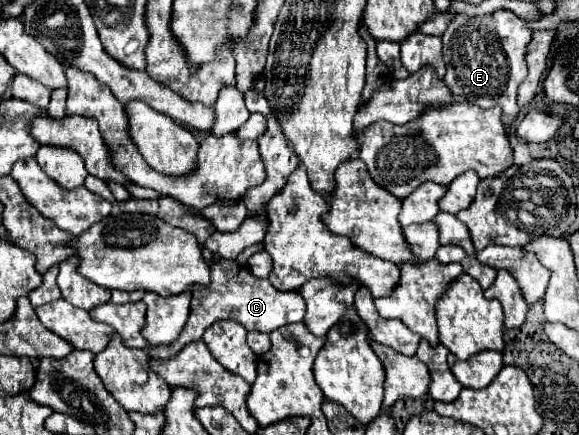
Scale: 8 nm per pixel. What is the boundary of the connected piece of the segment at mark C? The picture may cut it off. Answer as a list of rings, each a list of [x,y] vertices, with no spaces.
[[[202,248],[202,258],[206,260],[210,268],[210,284],[194,284],[192,288],[192,306],[190,306],[190,318],[180,332],[180,336],[172,344],[162,346],[148,346],[150,356],[158,358],[170,358],[178,350],[182,350],[186,344],[200,340],[204,330],[212,326],[218,320],[236,320],[240,322],[248,332],[272,332],[284,324],[290,322],[302,322],[302,316],[306,312],[306,304],[298,292],[278,292],[268,278],[256,278],[246,266],[240,266],[234,260],[214,258],[214,254],[208,248]]]

